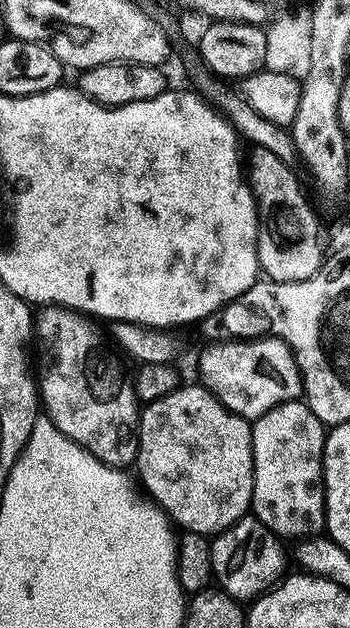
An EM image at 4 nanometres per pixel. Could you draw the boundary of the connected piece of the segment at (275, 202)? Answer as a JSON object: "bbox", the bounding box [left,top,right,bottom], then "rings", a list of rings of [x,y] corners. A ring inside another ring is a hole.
{"bbox":[247,147,327,282],"rings":[[[253,147],[251,163],[247,165],[249,186],[253,188],[253,197],[257,200],[257,262],[266,280],[275,282],[301,282],[310,279],[321,268],[327,258],[325,239],[321,236],[321,219],[315,208],[309,204],[301,183],[297,180],[297,171],[283,165],[275,153],[262,147]]]}

